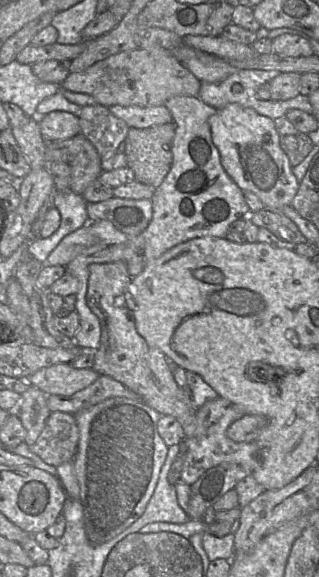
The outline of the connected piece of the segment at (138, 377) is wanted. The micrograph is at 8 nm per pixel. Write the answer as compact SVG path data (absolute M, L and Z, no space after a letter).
M123 261L94 263L89 266L86 303L101 325L100 345L94 351L92 369L99 375L107 375L121 382L161 416L173 416L181 424L185 439L179 444L180 452L172 463L167 478L169 483L175 486L180 481L185 460L185 440L193 435L196 428L197 409L191 396L177 385L170 362L163 352L149 346L137 332L133 314L125 298L131 280L127 265Z

